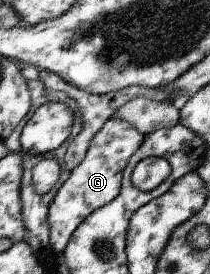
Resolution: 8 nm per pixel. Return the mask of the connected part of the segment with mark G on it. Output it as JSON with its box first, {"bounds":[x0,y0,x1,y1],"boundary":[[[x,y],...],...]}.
{"bounds":[47,118,145,254],"boundary":[[[110,118],[92,138],[85,158],[71,171],[70,177],[57,187],[49,205],[47,222],[49,242],[56,254],[62,254],[74,230],[95,209],[110,203],[121,190],[123,171],[128,160],[141,146],[145,135],[131,123],[120,118]]]}

